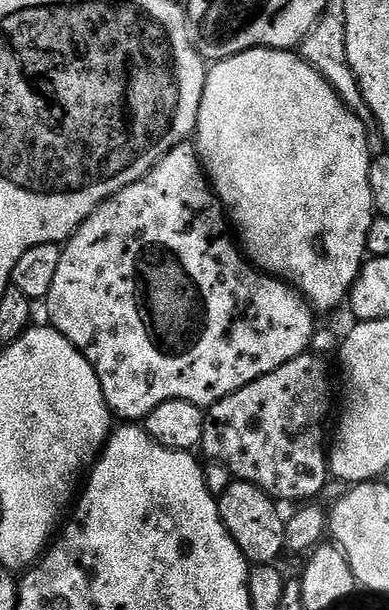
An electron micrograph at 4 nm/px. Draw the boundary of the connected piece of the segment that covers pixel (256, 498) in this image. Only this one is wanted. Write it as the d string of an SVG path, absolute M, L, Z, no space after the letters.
M231 481L223 494L217 495L218 511L232 540L251 564L274 564L286 550L286 518L278 515L275 499L269 498L256 484Z

